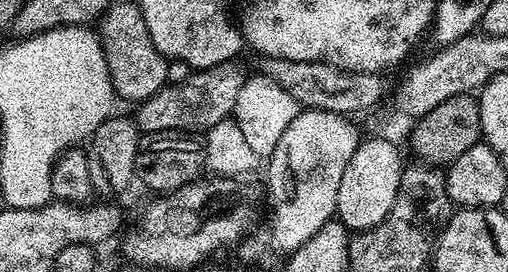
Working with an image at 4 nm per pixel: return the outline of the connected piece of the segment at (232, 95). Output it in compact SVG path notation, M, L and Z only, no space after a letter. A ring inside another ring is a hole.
M236 61L224 62L191 73L183 83L168 83L162 86L161 91L152 94L136 107L137 129L146 135L184 132L189 136L197 136L202 132L208 132L215 124L232 115L235 104L239 100L239 88L243 88L247 74L237 65Z

